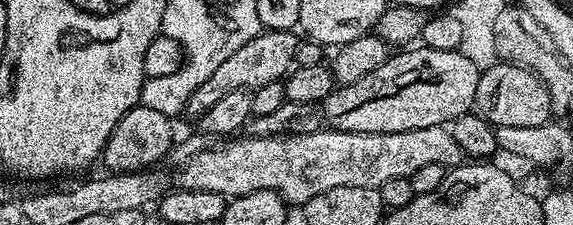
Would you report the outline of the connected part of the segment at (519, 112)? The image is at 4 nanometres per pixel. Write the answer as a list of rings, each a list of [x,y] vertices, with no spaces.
[[[496,61],[493,64],[481,70],[478,81],[475,110],[482,118],[495,128],[514,126],[519,129],[542,126],[553,118],[550,93],[538,76],[513,63]]]

